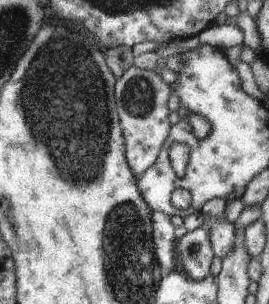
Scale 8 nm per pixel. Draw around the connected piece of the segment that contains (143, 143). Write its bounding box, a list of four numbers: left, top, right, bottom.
[115,65,172,178]

